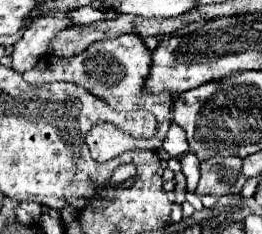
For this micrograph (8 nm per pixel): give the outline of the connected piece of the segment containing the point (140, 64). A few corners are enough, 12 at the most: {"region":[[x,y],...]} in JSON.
{"region":[[137,33],[73,57],[47,53],[23,73],[31,85],[69,81],[117,111],[157,117],[159,149],[173,95],[149,93],[151,51]]}

